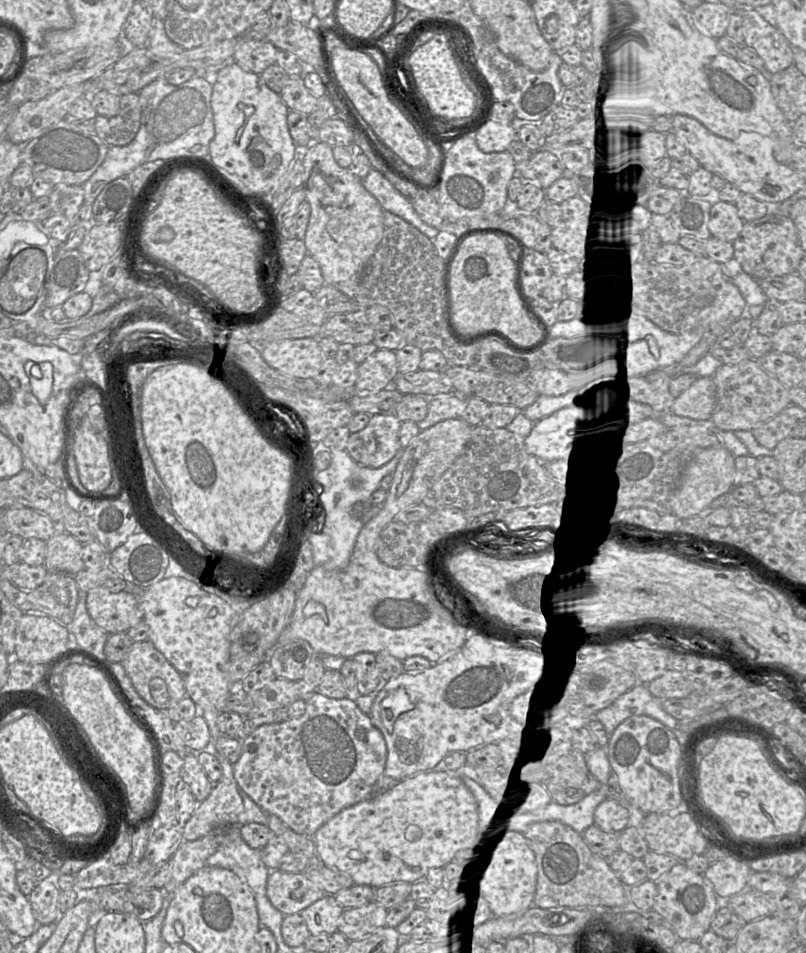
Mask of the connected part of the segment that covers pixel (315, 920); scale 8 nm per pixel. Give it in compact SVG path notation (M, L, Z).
M326 894L303 909L300 914L304 918L310 934L330 935L338 930L343 910L345 908L337 902L334 895Z

